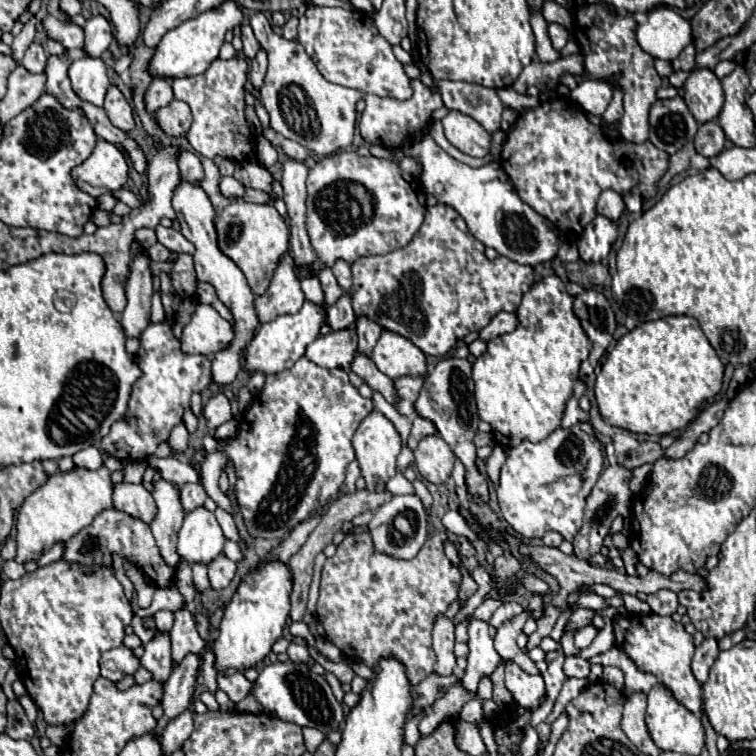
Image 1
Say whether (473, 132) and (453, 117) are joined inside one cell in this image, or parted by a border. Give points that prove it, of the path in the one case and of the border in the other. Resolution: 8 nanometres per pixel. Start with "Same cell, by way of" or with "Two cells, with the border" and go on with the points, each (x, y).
Same cell, by way of (462, 128)

